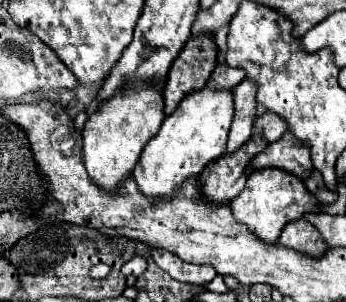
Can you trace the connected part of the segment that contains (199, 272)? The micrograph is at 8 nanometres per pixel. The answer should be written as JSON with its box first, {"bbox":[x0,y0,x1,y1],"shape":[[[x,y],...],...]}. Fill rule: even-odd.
{"bbox":[152,249,216,283],"shape":[[[152,249],[152,259],[158,267],[162,267],[168,275],[172,275],[176,281],[188,281],[188,283],[210,283],[216,277],[216,271],[212,267],[196,267],[192,263],[184,263],[176,259],[176,255],[160,249]]]}

